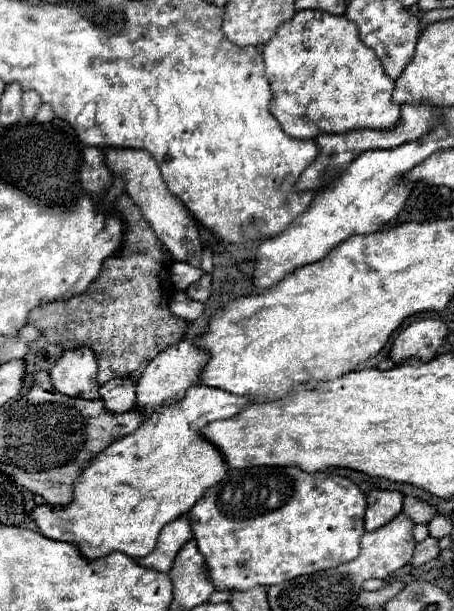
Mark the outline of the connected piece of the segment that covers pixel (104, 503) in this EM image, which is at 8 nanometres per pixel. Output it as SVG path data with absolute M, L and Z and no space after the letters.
M191 384L185 392L185 396L173 404L157 406L149 418L143 420L143 426L135 430L135 434L129 434L125 438L119 438L111 446L107 446L101 454L93 458L93 462L79 474L75 480L75 496L69 506L63 508L51 508L49 504L35 506L33 508L33 520L39 526L41 534L51 540L65 540L73 542L81 548L83 556L89 560L101 558L111 554L113 550L123 552L131 558L143 558L147 556L157 542L161 526L175 520L181 514L187 514L193 504L205 494L207 488L219 484L227 472L227 460L211 444L207 438L201 436L201 430L219 418L233 418L237 416L247 404L251 404L251 398L247 396L235 396L231 392L223 392L219 388L211 388L205 384Z

